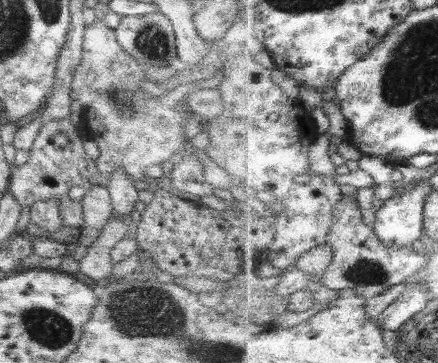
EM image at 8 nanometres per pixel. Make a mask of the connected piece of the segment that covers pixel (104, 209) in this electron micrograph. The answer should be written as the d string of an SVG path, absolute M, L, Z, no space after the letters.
M86 185L86 192L79 203L82 205L82 220L84 221L80 230L94 228L99 231L112 215L111 200L106 187Z

